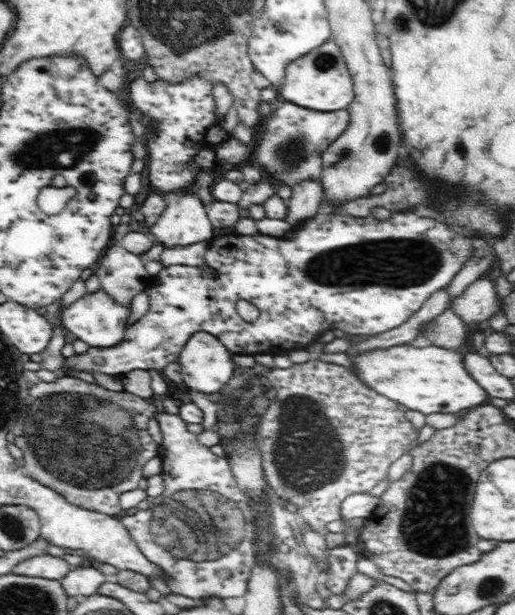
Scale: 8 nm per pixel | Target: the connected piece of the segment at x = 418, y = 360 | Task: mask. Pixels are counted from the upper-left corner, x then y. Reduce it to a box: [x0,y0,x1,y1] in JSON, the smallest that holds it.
[350,345,488,415]

